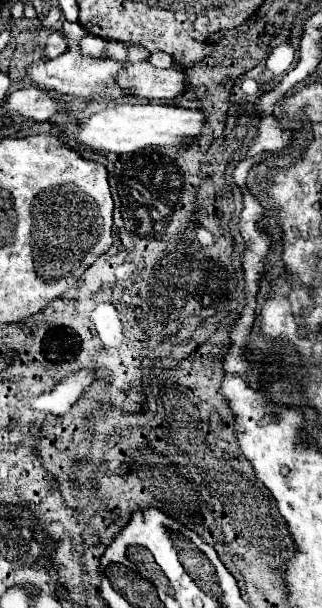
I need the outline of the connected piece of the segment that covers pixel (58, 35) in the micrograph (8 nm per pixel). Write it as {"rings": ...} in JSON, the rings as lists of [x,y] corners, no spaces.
{"rings":[[[57,28],[57,30],[53,30],[53,32],[49,34],[49,38],[47,38],[45,56],[47,56],[47,58],[57,58],[57,56],[61,56],[61,54],[67,50],[67,46],[69,46],[67,36],[61,32],[61,28]]]}

